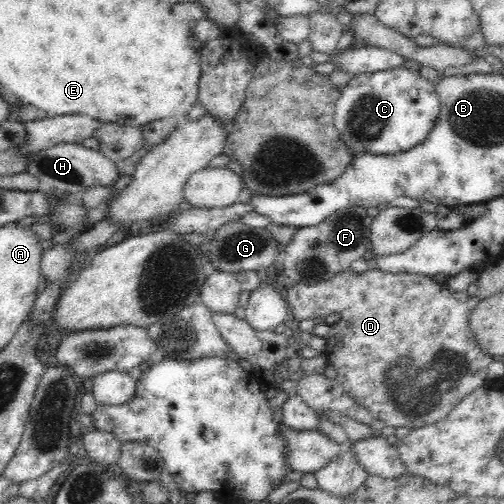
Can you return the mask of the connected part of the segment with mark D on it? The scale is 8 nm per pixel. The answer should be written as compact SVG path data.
M348 269L344 272L337 272L328 280L316 282L316 284L293 284L286 292L285 299L288 303L289 310L296 318L296 323L302 319L314 319L320 316L327 317L332 312L338 312L340 314L340 320L330 327L325 337L326 350L324 356L327 359L327 363L337 371L337 378L335 380L344 388L346 394L363 408L366 408L373 419L379 419L386 423L386 427L396 427L396 429L407 427L408 429L414 429L432 425L442 420L442 418L446 418L468 394L472 394L472 392L488 382L489 367L491 362L496 360L482 350L478 341L474 339L469 327L469 318L472 310L478 304L478 297L470 297L466 294L466 291L454 292L449 290L448 287L443 286L443 282L437 277L412 273L384 273L378 269L367 269L365 272L356 273L352 269Z

